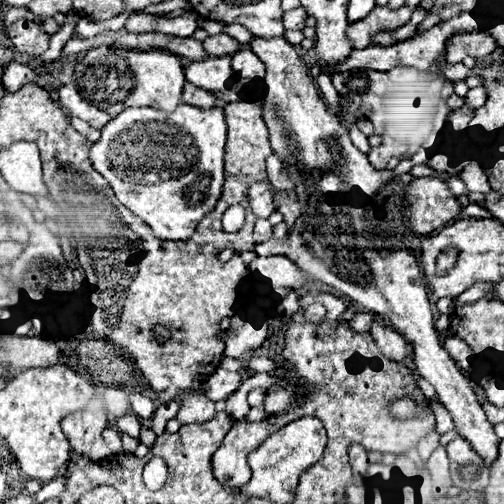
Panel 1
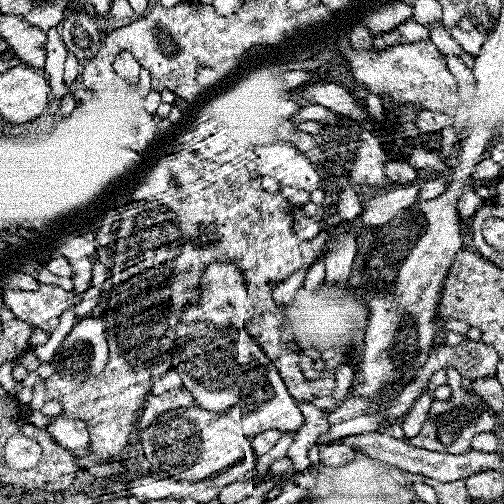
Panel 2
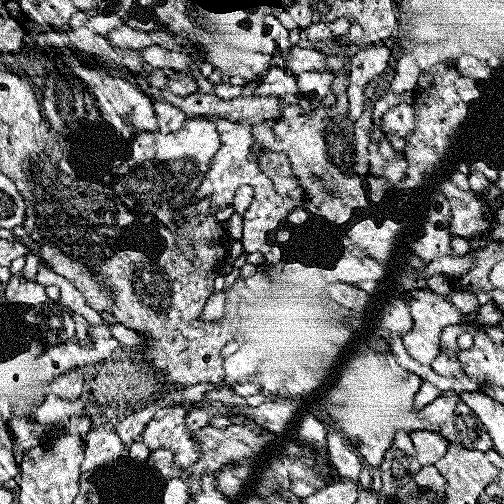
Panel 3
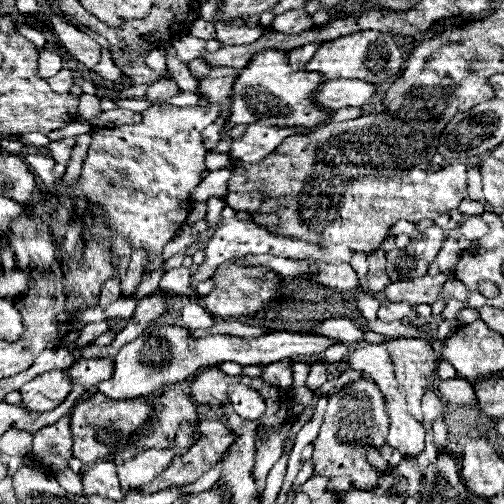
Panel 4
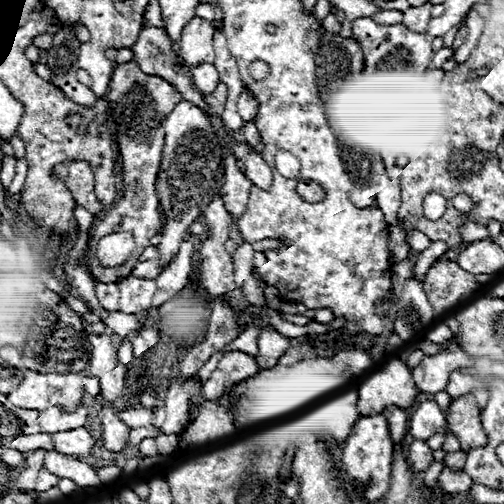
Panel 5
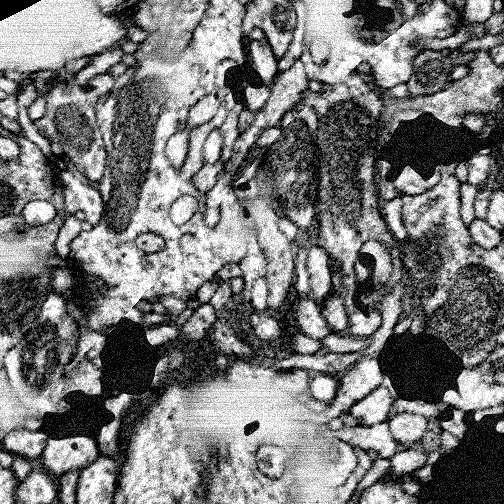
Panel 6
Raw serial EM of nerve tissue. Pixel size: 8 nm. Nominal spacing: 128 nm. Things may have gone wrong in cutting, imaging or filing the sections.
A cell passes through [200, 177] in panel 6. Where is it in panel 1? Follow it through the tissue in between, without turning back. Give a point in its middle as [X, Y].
[364, 321]

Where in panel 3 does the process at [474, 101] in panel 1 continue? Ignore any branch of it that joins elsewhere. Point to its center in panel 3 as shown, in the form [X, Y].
[471, 67]

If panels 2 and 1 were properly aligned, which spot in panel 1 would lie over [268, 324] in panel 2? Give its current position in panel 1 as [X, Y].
[221, 212]

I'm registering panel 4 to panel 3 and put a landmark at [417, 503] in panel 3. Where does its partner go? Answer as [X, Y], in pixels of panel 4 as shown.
[34, 498]

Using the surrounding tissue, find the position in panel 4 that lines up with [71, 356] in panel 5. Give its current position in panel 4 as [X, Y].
[363, 402]

